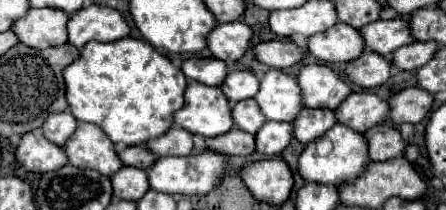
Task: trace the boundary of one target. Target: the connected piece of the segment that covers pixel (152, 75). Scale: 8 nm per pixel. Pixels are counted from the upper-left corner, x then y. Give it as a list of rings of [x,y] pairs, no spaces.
[[[124,37],[114,43],[98,43],[90,41],[80,51],[80,57],[64,69],[66,97],[70,105],[70,113],[76,121],[86,121],[98,125],[114,143],[124,145],[144,145],[152,137],[160,137],[172,127],[172,113],[184,105],[184,89],[186,77],[184,73],[170,63],[166,55],[158,55],[158,51],[134,37]]]

